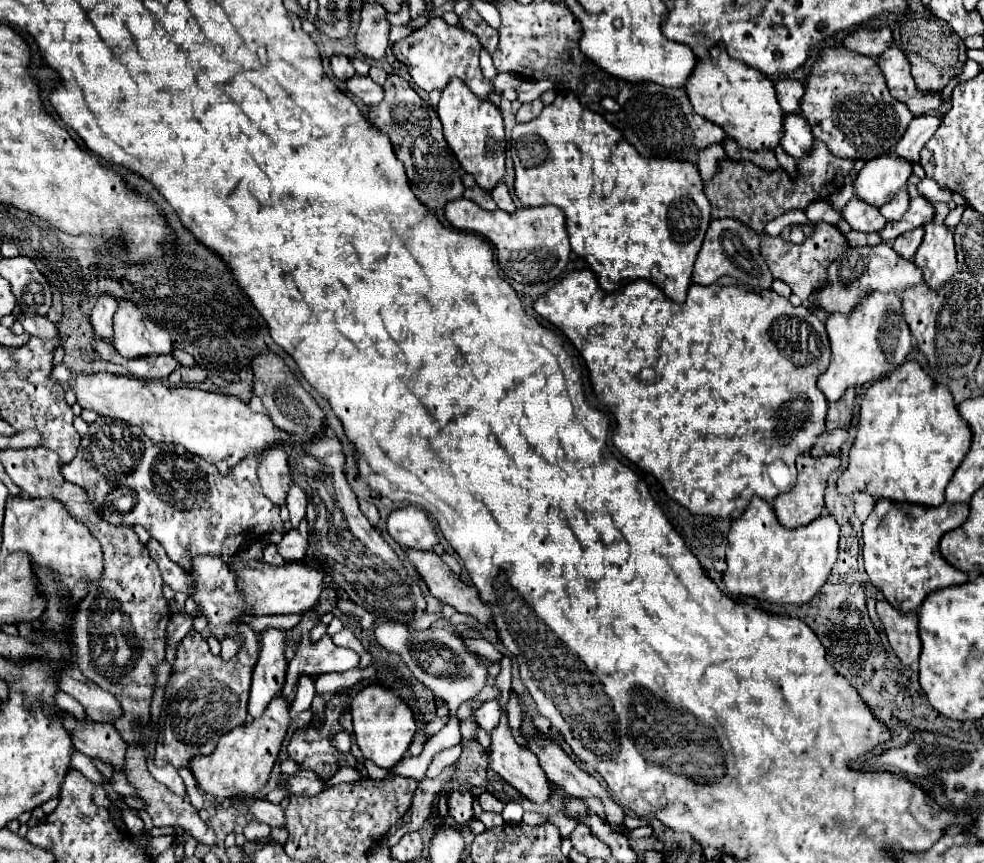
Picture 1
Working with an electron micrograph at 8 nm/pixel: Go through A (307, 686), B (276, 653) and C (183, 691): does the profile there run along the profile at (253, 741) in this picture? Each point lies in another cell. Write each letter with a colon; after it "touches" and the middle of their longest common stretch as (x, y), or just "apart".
A: touches (291, 709)
B: touches (264, 709)
C: touches (217, 742)

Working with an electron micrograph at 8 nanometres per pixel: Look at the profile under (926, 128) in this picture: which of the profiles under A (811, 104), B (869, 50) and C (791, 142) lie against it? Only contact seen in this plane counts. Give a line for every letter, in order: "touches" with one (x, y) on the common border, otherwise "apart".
A: touches (903, 134)
B: apart
C: apart

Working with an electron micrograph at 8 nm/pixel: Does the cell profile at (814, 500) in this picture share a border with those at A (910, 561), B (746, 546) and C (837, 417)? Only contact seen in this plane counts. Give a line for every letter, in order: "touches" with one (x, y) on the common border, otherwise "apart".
A: apart
B: touches (785, 526)
C: apart

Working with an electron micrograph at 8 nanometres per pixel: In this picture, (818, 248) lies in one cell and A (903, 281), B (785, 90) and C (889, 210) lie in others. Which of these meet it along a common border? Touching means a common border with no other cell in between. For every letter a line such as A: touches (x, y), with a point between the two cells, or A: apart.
A: touches (825, 274)
B: apart
C: apart

